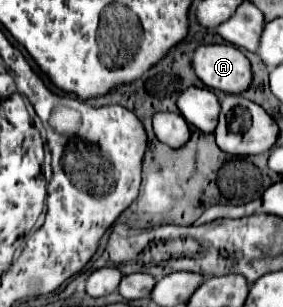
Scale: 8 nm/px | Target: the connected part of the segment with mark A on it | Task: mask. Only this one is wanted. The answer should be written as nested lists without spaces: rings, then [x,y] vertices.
[[[233,44],[199,46],[193,54],[195,74],[213,90],[241,94],[253,82],[251,62]]]

